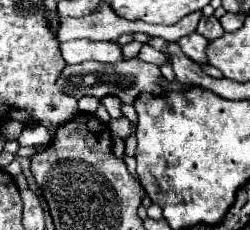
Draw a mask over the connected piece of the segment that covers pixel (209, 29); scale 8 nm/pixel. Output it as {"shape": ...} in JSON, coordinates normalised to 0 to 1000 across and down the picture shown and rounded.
{"shape":[[[856,70],[848,78],[808,78],[800,104],[792,104],[792,122],[784,122],[784,139],[808,148],[816,165],[832,165],[832,174],[864,174],[864,165],[880,165],[896,148],[880,96]]]}

